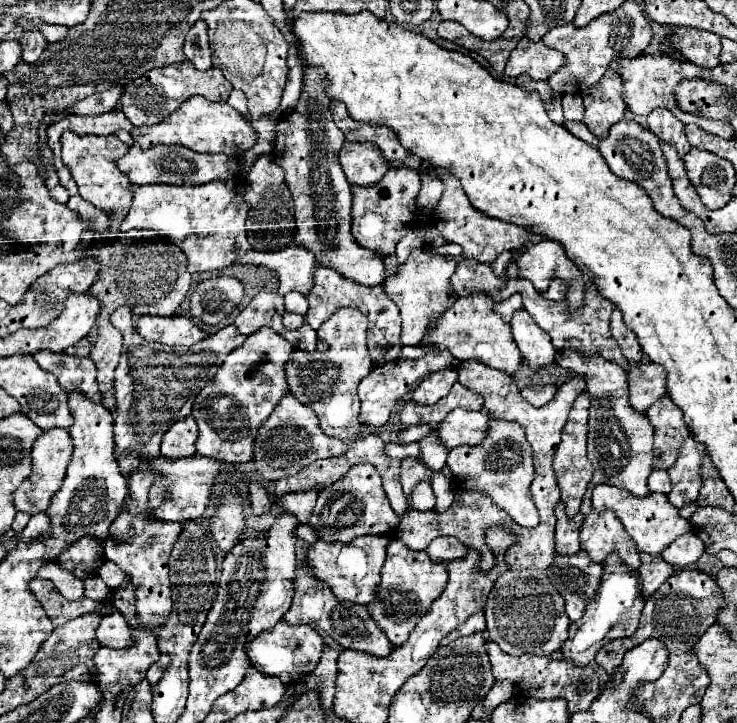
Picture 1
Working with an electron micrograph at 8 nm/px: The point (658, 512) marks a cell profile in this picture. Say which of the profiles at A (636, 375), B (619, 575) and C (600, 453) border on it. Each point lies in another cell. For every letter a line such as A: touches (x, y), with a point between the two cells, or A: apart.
A: apart
B: apart
C: touches (617, 487)

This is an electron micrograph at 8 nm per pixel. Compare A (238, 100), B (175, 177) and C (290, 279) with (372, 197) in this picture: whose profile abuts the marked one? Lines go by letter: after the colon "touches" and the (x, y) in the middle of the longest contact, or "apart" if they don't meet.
A: apart
B: apart
C: apart

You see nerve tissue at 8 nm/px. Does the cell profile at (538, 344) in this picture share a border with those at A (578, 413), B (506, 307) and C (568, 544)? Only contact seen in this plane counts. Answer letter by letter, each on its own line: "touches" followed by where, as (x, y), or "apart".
A: apart
B: touches (514, 313)
C: apart

